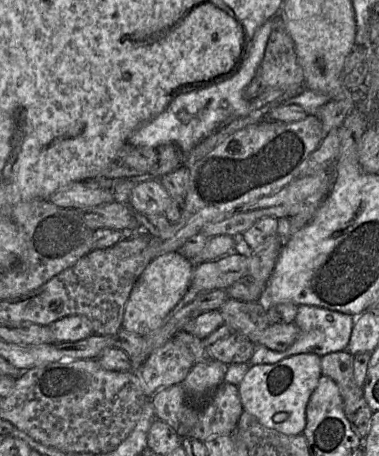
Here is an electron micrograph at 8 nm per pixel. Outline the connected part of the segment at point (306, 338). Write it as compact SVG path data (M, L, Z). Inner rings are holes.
M299 305L295 324L299 328L299 336L287 349L274 351L261 345L256 345L253 355L249 361L251 365L273 364L292 355L313 353L323 356L328 353L343 351L347 349L355 316L344 314L317 306Z

